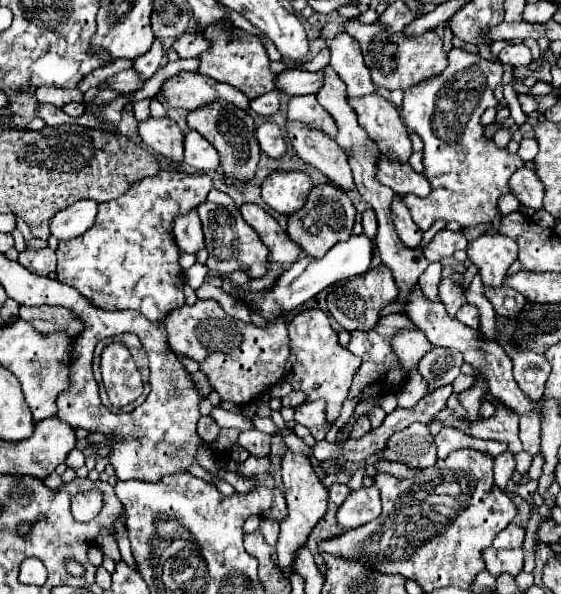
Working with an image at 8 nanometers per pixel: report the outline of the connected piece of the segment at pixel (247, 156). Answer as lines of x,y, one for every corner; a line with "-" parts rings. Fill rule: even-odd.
213,101
213,105
203,105
201,109
191,111
187,115
187,125
189,129
199,131
219,151
225,177
233,177
237,183
253,179
259,157
261,157
261,149
257,145
253,117
247,111
237,109
235,105
229,105
227,101

